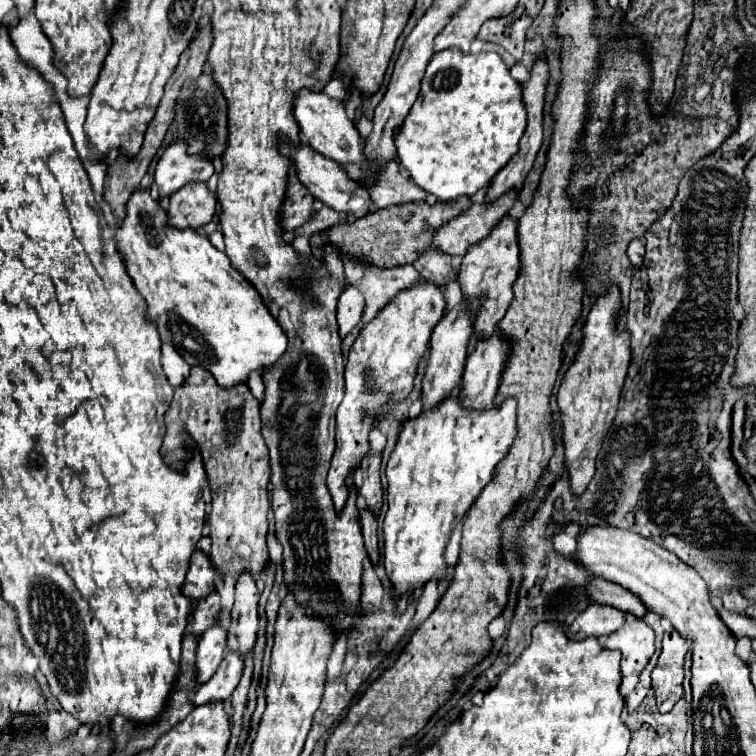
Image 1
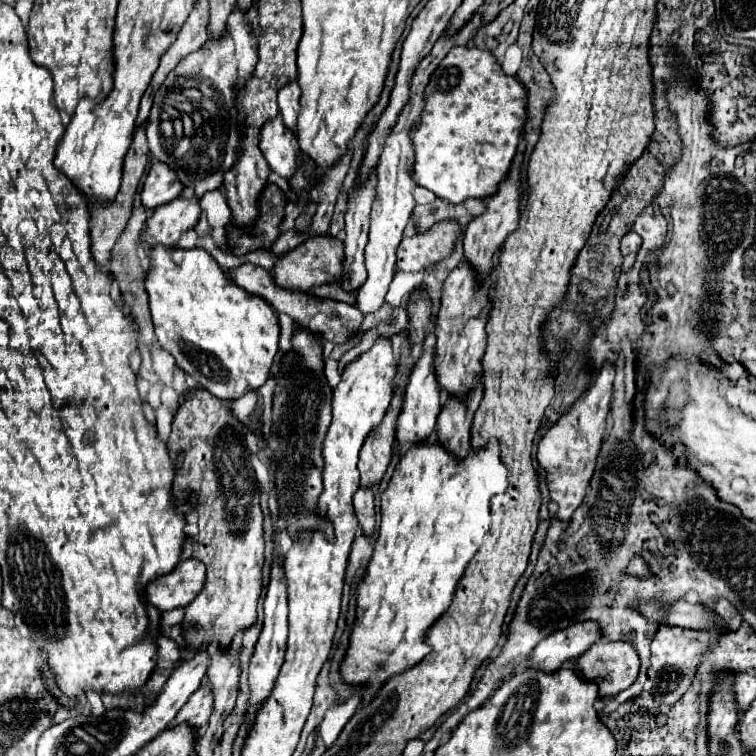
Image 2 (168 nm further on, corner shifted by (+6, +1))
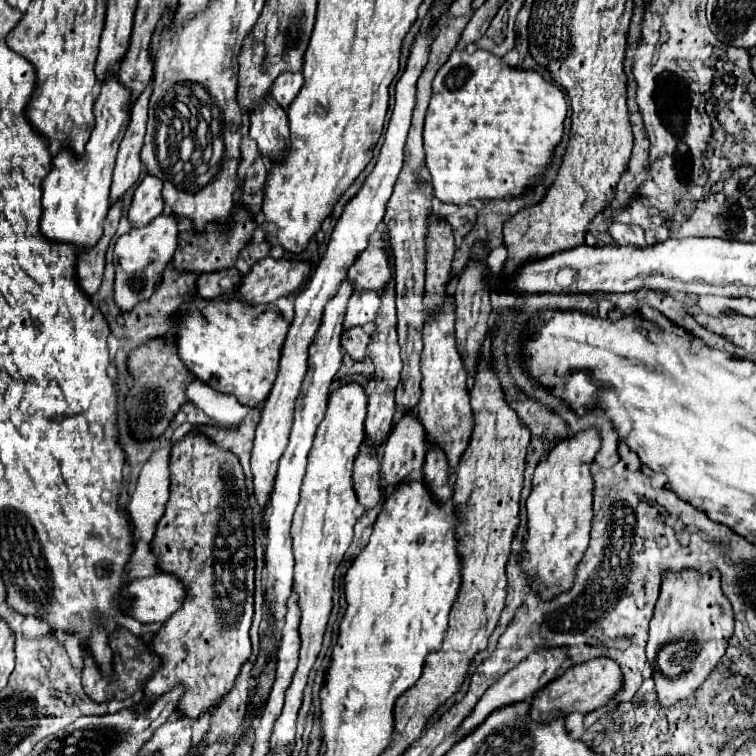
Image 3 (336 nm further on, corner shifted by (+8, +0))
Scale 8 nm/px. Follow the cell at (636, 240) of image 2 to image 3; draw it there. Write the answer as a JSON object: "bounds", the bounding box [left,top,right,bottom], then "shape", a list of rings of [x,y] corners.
{"bounds":[609,223,645,247],"shape":[[[611,223],[609,225],[609,233],[613,237],[613,241],[617,245],[637,245],[637,247],[645,247],[645,237],[643,237],[643,229],[635,227],[635,225],[623,225],[623,223]]]}

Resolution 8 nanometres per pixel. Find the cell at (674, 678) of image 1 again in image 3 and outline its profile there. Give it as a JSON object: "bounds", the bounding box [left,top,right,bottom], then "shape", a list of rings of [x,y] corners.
{"bounds":[647,569,733,705],"shape":[[[695,569],[663,573],[659,601],[649,623],[647,659],[655,667],[655,685],[661,705],[687,699],[725,655],[733,635],[733,609],[721,591],[721,573],[705,575]]]}

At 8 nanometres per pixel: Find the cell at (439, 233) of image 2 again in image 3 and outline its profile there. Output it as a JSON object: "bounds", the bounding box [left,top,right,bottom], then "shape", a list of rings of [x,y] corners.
{"bounds":[347,245,391,291],"shape":[[[369,245],[359,259],[351,265],[347,277],[353,277],[353,281],[357,281],[357,285],[353,285],[353,289],[379,289],[383,291],[391,279],[391,269],[389,269],[389,261],[385,257],[385,251],[381,247]]]}

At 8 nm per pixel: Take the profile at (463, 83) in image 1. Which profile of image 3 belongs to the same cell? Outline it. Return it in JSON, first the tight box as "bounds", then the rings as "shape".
{"bounds":[423,49,567,205],"shape":[[[455,49],[451,53],[451,57],[447,59],[447,63],[437,71],[435,79],[433,79],[433,95],[431,95],[431,105],[427,109],[427,117],[425,117],[425,129],[423,129],[423,139],[425,139],[425,163],[427,169],[431,173],[431,185],[433,185],[433,195],[441,201],[441,203],[455,203],[455,205],[467,205],[473,199],[505,199],[505,197],[521,197],[525,195],[529,189],[533,189],[535,185],[539,185],[545,177],[545,171],[551,165],[553,153],[557,149],[557,145],[561,143],[563,137],[563,123],[567,117],[567,101],[563,101],[563,91],[559,87],[555,87],[553,83],[547,83],[537,71],[533,69],[517,69],[517,67],[509,67],[507,63],[501,61],[501,57],[493,55],[493,53],[485,53],[485,51],[475,51],[475,53],[467,53],[467,51],[459,51]]]}

